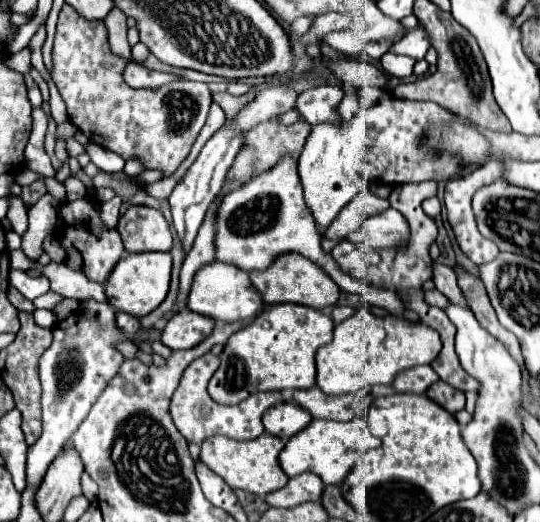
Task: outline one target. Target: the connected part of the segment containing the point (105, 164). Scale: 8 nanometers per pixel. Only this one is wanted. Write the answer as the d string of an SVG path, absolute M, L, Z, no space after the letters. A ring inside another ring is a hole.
M80 131L76 132L75 139L87 148L87 154L93 156L93 162L97 162L97 166L99 166L103 172L115 173L123 170L125 162L123 162L121 156L115 156L113 152L105 150L103 146L97 146L97 144L89 142L86 136Z

